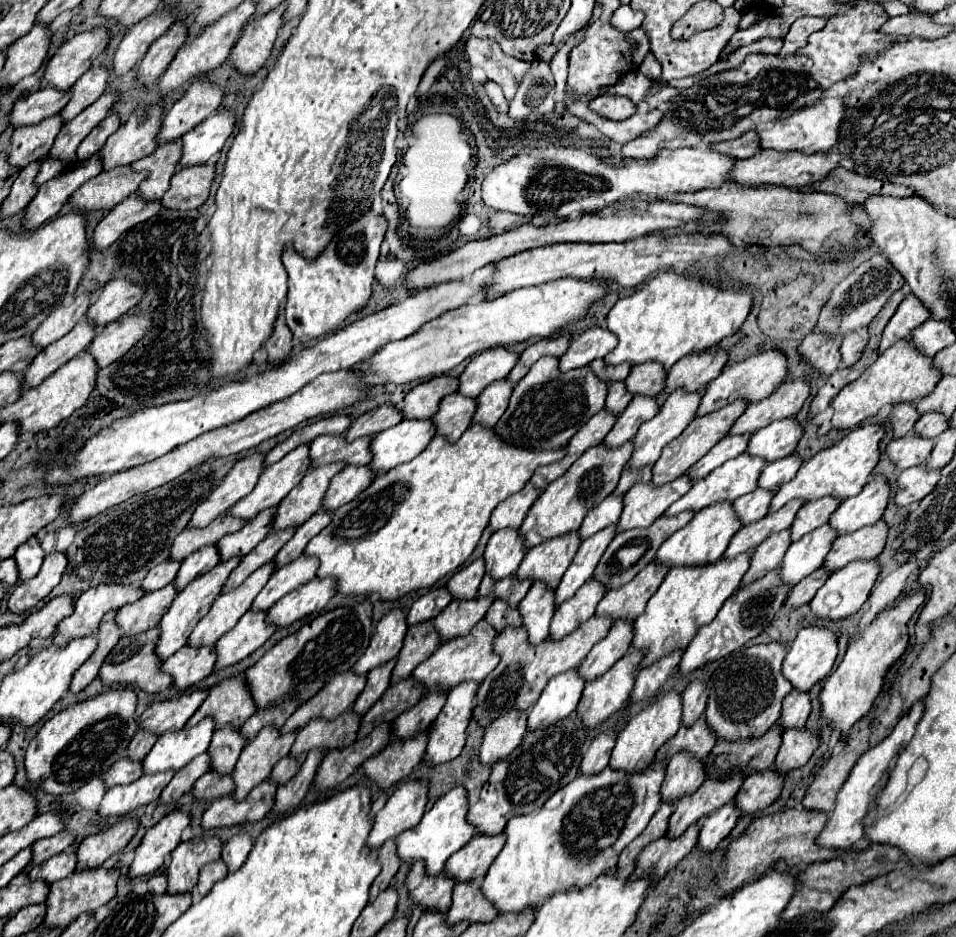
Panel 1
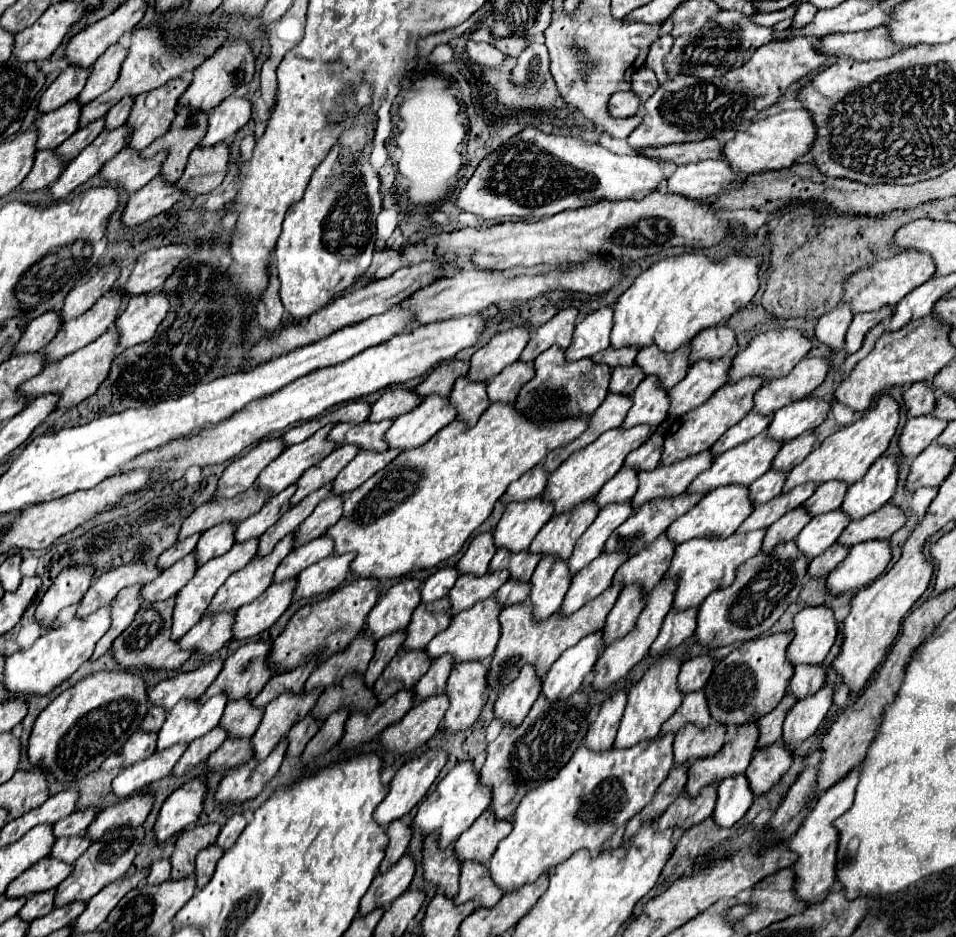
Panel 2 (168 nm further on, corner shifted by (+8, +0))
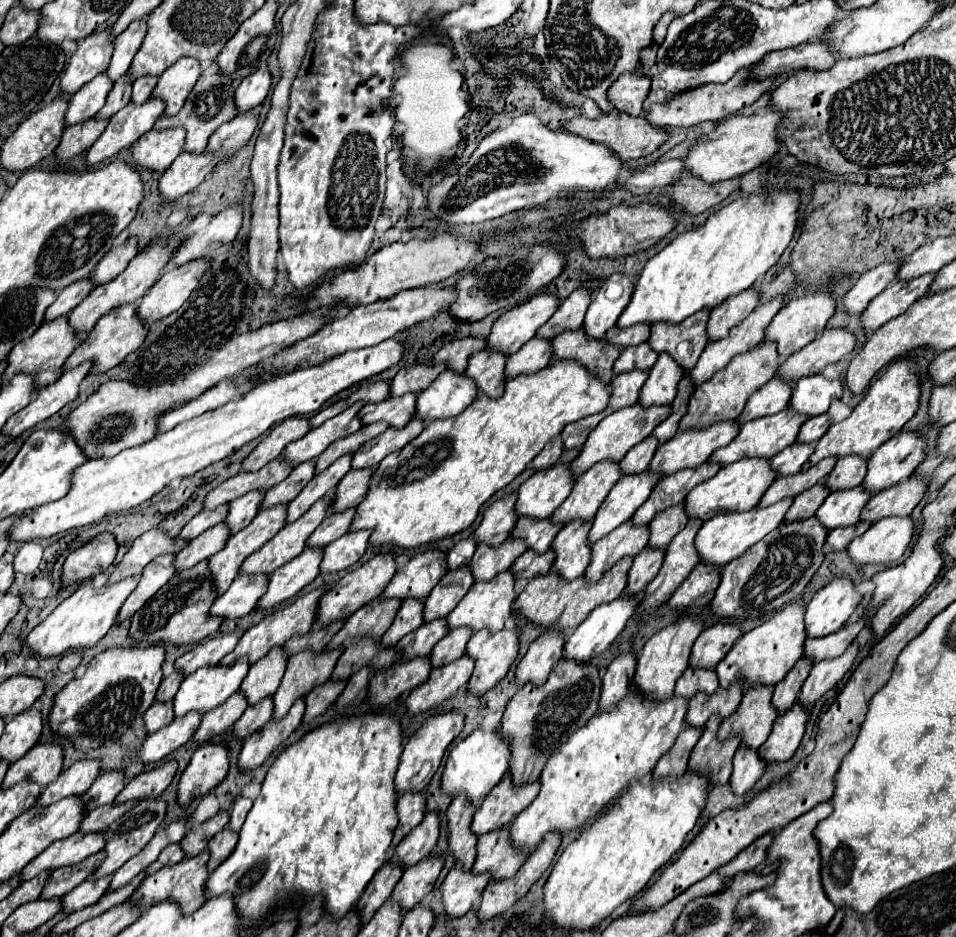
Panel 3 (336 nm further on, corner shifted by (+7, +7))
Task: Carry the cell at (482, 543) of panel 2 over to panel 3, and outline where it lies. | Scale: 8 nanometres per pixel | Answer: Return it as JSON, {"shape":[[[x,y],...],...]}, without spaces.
{"shape":[[[507,495],[505,499],[495,501],[483,513],[483,521],[475,529],[473,539],[489,547],[499,547],[509,537],[509,531],[513,529],[515,521],[517,519],[513,519],[513,495]]]}

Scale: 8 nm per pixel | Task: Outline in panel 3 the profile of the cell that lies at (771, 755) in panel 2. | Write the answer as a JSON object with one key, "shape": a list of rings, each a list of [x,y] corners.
{"shape":[[[795,703],[785,715],[775,719],[769,739],[757,751],[759,757],[765,763],[779,763],[791,759],[803,739],[805,721],[807,721],[805,709]]]}

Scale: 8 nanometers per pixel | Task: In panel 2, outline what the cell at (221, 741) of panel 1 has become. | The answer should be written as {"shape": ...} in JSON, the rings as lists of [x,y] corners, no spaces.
{"shape":[[[240,698],[240,700],[230,700],[224,716],[220,720],[220,726],[228,730],[228,736],[236,738],[250,738],[264,714],[264,708],[256,708],[250,698]]]}

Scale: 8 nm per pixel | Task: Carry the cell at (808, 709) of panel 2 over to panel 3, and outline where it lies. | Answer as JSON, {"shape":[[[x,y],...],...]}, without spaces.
{"shape":[[[849,645],[841,657],[815,663],[807,681],[803,683],[803,687],[797,695],[797,703],[801,707],[809,709],[819,697],[823,697],[829,689],[833,689],[839,683],[839,679],[843,679],[843,675],[851,669],[853,659],[858,652],[857,645]]]}

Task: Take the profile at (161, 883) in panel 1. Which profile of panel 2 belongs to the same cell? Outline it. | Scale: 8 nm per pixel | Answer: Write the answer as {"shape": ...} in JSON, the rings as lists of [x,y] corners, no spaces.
{"shape":[[[158,860],[152,864],[150,868],[150,874],[146,878],[148,884],[160,884],[160,882],[166,882],[170,878],[170,860]]]}

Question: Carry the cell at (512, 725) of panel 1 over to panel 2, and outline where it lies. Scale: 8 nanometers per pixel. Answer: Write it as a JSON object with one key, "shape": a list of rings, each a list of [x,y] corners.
{"shape":[[[524,666],[516,680],[510,682],[498,696],[494,704],[494,714],[502,722],[518,726],[540,696],[540,682],[542,678],[536,678],[536,670],[532,670],[532,666]]]}

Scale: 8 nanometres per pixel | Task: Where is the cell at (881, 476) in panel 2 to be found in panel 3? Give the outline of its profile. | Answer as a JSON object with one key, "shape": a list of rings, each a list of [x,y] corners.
{"shape":[[[901,431],[883,443],[867,463],[863,487],[869,493],[883,491],[911,477],[915,467],[925,459],[925,439],[919,433]]]}

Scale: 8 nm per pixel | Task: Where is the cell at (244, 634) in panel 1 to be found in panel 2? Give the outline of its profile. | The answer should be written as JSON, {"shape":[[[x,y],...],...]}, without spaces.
{"shape":[[[296,578],[272,584],[260,598],[256,598],[256,602],[242,606],[236,612],[232,638],[254,638],[268,630],[292,604],[292,590],[296,590]]]}

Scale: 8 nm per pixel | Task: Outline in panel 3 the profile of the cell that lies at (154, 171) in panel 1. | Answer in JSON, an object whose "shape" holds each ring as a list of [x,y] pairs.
{"shape":[[[213,63],[209,69],[205,69],[201,73],[201,77],[197,79],[193,91],[189,93],[183,109],[173,115],[173,117],[159,117],[153,125],[153,129],[157,131],[165,131],[165,129],[171,129],[171,127],[183,127],[187,131],[187,139],[185,139],[185,147],[183,151],[187,153],[203,153],[205,147],[207,147],[207,139],[209,135],[219,127],[223,125],[225,121],[233,119],[235,117],[235,107],[233,107],[233,91],[235,91],[237,83],[229,81],[229,79],[223,79],[217,71],[217,65]]]}

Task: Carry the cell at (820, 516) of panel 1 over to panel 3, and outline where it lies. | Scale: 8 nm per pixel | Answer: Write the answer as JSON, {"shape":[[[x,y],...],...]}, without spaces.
{"shape":[[[847,455],[845,459],[837,461],[833,471],[827,475],[825,485],[829,491],[845,491],[863,483],[865,473],[867,473],[867,461],[857,459],[857,455]]]}

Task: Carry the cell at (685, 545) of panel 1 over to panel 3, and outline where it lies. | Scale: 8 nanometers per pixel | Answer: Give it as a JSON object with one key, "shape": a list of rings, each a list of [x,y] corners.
{"shape":[[[741,459],[737,463],[731,463],[729,467],[721,467],[719,473],[713,479],[707,479],[703,485],[697,485],[687,497],[685,497],[685,513],[691,519],[701,519],[707,521],[717,513],[727,513],[727,511],[751,511],[763,493],[769,489],[769,485],[775,481],[777,475],[769,471],[769,461],[767,459]]]}

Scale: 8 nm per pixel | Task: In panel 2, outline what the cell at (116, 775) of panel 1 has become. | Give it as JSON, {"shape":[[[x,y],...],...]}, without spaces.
{"shape":[[[136,730],[136,734],[132,734],[132,738],[128,738],[128,742],[122,748],[124,766],[144,760],[154,752],[156,752],[156,734],[144,734],[144,730]]]}

